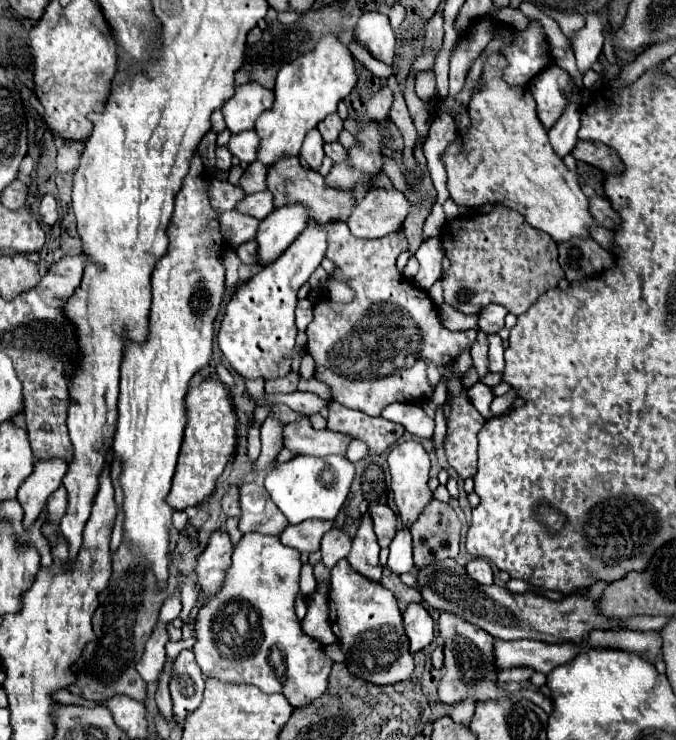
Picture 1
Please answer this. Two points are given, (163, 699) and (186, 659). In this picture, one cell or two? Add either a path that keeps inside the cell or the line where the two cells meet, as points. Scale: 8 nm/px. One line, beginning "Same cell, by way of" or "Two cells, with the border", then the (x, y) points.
Two cells, with the border (172, 661), (171, 679), (168, 687), (173, 701), (174, 720)

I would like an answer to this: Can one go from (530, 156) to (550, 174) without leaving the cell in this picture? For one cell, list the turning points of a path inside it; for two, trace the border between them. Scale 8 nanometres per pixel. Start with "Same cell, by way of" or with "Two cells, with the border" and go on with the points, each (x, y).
Same cell, by way of (544, 160)

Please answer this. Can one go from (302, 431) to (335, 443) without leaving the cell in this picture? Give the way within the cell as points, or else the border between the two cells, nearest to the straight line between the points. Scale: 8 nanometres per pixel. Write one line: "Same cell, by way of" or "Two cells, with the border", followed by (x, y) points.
Same cell, by way of (318, 437)

